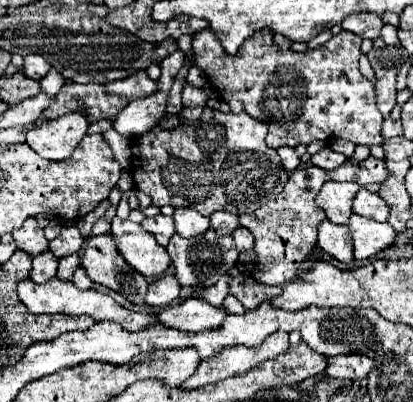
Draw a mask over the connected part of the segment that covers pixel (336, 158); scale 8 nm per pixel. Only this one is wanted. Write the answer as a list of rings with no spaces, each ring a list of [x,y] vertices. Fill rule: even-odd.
[[[325,148],[325,150],[321,150],[319,154],[315,154],[315,156],[311,158],[311,164],[319,166],[319,168],[325,168],[325,170],[335,170],[335,168],[341,166],[345,160],[347,160],[347,158],[345,158],[343,154],[333,152],[331,148]]]

